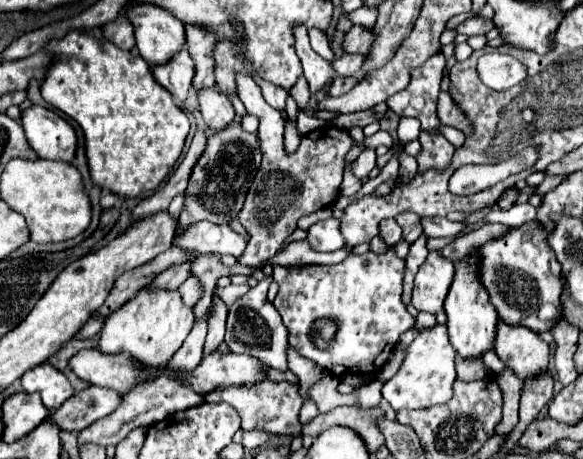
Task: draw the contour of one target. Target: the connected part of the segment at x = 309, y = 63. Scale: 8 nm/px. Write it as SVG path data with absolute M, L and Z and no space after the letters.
M296 27L294 37L296 37L296 53L302 61L302 69L304 69L304 77L308 81L310 93L318 93L328 83L326 79L334 77L334 69L330 63L326 63L320 55L312 51L306 27Z

